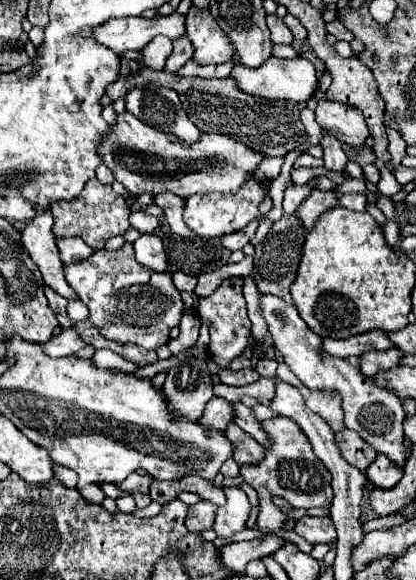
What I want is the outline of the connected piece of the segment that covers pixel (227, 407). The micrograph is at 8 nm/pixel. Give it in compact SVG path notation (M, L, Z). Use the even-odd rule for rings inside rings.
M213 396L201 416L201 424L209 424L211 428L221 428L221 432L225 432L227 424L233 422L233 418L235 418L235 412L231 404L225 398Z

